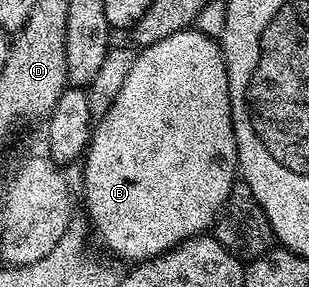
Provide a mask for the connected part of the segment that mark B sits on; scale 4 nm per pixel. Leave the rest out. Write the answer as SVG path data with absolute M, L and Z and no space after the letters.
M187 30L184 32L177 32L168 38L164 38L160 42L156 42L152 46L141 49L135 55L132 62L132 70L128 70L128 78L124 78L124 86L120 86L120 94L116 94L116 102L112 102L112 110L108 110L108 114L104 114L104 118L97 121L96 127L93 129L90 137L90 147L84 153L84 165L86 164L86 208L90 211L90 220L94 223L94 228L98 231L98 236L115 252L113 255L119 261L127 262L141 262L144 260L151 260L153 256L164 254L170 248L175 248L178 244L183 244L186 240L191 240L194 236L201 236L213 225L216 217L221 213L222 207L226 205L226 199L230 197L232 186L239 179L240 169L238 167L238 147L236 146L236 134L232 126L232 110L230 109L230 95L228 94L228 78L226 77L226 59L222 57L222 49L219 41L212 36L206 36L204 33L197 30Z

